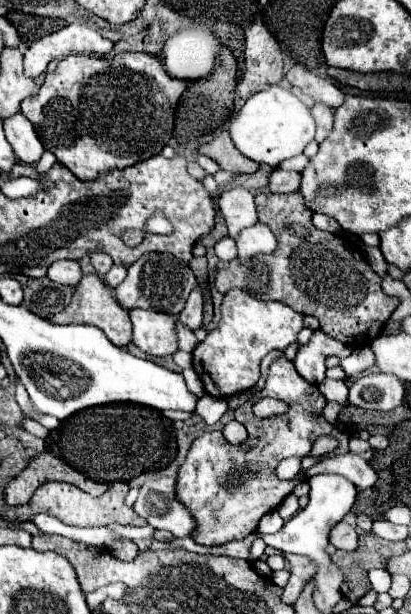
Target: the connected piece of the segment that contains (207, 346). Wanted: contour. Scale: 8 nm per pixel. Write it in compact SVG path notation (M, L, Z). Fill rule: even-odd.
M243 290L227 292L223 302L221 302L221 322L193 350L193 368L199 374L205 392L215 396L215 398L225 398L225 396L235 396L243 390L253 388L259 380L259 362L261 362L261 358L265 354L269 354L271 350L285 350L289 344L293 344L297 340L297 332L301 328L303 328L303 314L291 310L283 302L261 302L257 298L251 298Z

